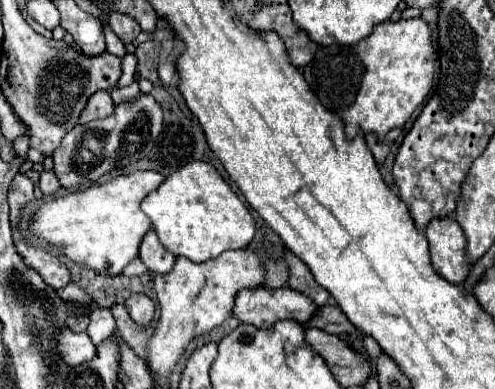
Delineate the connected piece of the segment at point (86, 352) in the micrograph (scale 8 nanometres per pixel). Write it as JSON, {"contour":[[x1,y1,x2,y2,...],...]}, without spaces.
{"contour":[[59,330,59,338,55,338,55,344,57,344,59,356,69,366,79,366,91,360,95,354,95,346,85,332,77,334,73,330]]}

